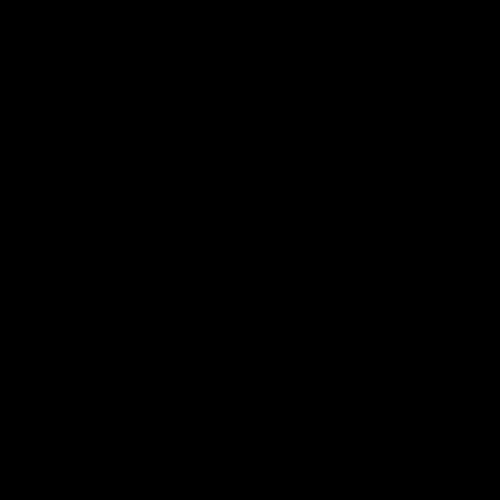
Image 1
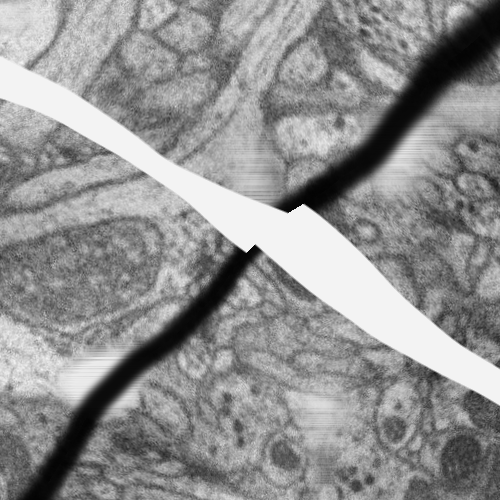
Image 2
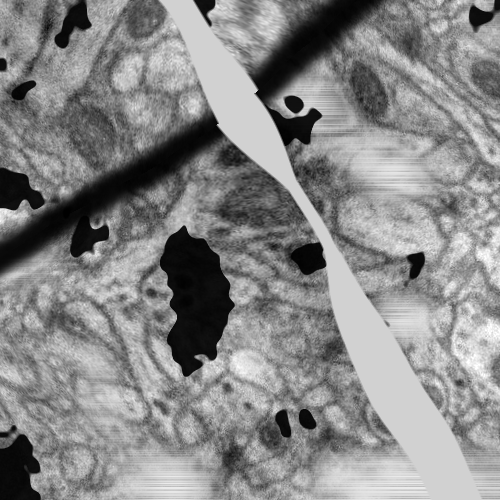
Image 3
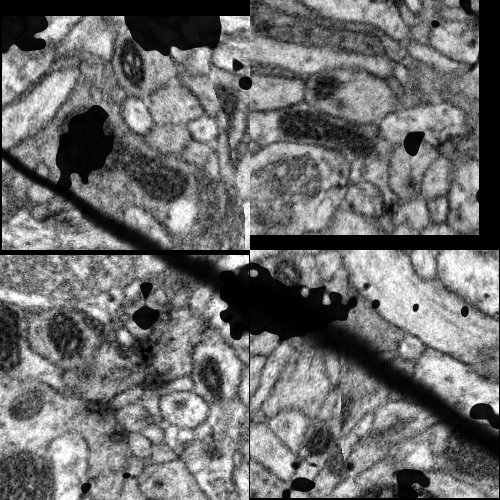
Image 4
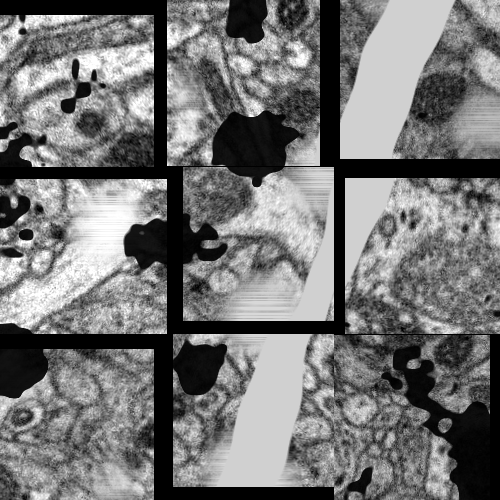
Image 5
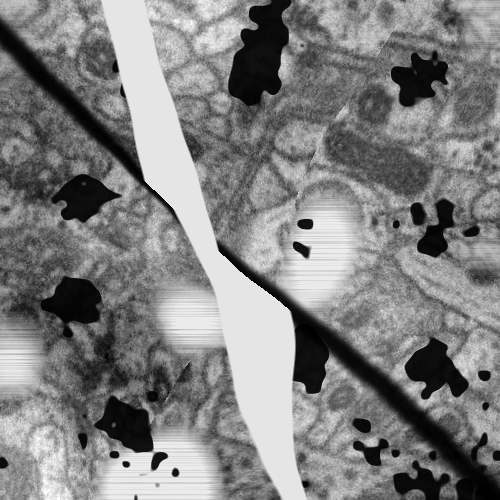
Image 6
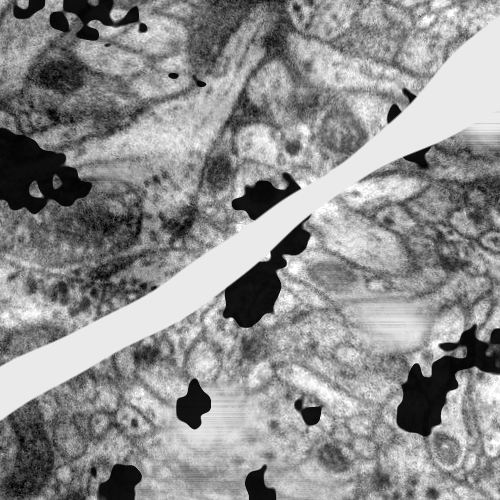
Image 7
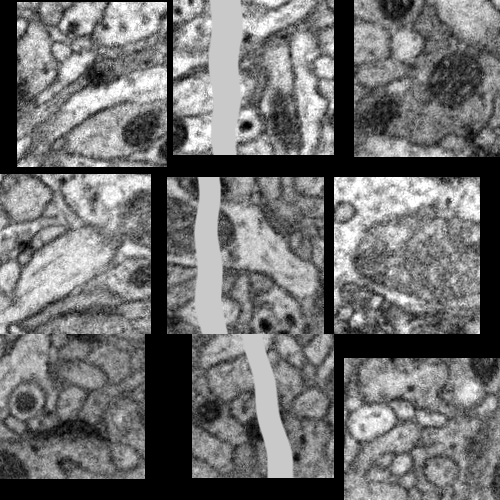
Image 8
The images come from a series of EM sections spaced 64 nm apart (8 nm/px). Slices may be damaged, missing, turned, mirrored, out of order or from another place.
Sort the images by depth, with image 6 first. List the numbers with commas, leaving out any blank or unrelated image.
6, 4, 5, 8, 3, 7, 2

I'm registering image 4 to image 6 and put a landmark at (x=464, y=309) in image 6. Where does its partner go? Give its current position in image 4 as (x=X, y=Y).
(x=418, y=333)

